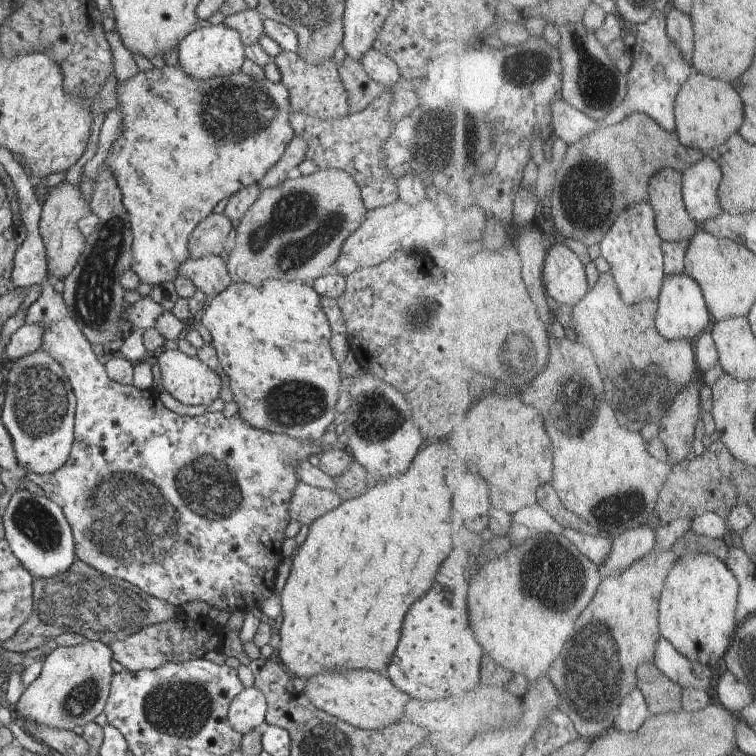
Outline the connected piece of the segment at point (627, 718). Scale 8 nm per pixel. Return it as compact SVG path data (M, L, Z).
M638 688L624 702L624 707L621 709L620 717L618 718L616 729L632 733L640 731L644 724L653 716L651 706L648 703L646 694Z

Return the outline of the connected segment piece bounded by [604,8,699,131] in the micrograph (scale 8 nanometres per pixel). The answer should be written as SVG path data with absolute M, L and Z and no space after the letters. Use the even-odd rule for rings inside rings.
M658 8L649 22L640 24L636 48L638 56L634 70L628 75L627 100L605 119L604 125L622 123L631 115L640 112L658 120L668 131L679 131L677 122L679 95L683 92L687 81L699 71L687 60L684 50L670 37L669 16L666 16L662 9Z

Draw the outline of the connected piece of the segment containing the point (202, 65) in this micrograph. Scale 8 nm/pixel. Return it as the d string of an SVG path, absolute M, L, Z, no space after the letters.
M224 24L204 26L204 28L194 30L179 43L177 51L180 54L178 60L181 68L186 74L196 79L212 79L238 73L246 58L245 46L241 42L238 32Z

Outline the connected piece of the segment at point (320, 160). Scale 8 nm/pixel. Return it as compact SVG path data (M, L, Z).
M390 92L373 100L362 111L346 117L323 120L302 113L292 112L289 122L295 136L307 143L305 160L312 160L320 169L336 168L348 172L358 184L367 210L383 207L399 200L396 176L384 164L383 145L392 136L396 123L390 118L393 96Z

